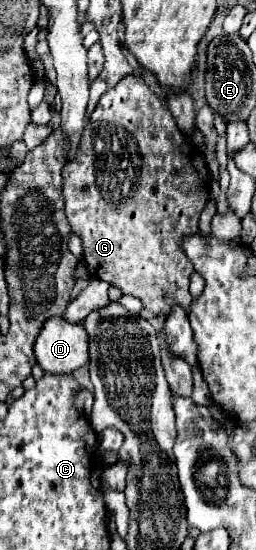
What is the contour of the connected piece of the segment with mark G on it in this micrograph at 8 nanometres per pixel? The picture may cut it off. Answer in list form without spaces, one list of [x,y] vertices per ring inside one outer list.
[[[125,75],[115,87],[111,87],[97,103],[95,111],[91,113],[91,117],[85,121],[85,129],[83,129],[83,135],[81,135],[81,151],[77,151],[77,159],[73,159],[73,165],[65,165],[63,169],[63,197],[65,197],[65,213],[67,213],[67,219],[71,223],[71,229],[73,233],[77,233],[83,241],[83,259],[87,263],[87,269],[93,277],[97,279],[103,279],[107,281],[109,285],[115,285],[119,287],[123,293],[129,293],[129,295],[135,295],[137,299],[143,301],[145,309],[149,309],[153,315],[169,315],[173,311],[175,305],[183,307],[189,315],[191,311],[191,303],[193,303],[193,297],[189,293],[189,279],[193,275],[193,263],[185,257],[185,253],[181,251],[179,247],[179,239],[185,235],[185,233],[197,233],[199,231],[199,217],[209,201],[209,189],[211,189],[211,175],[209,175],[209,169],[207,169],[207,163],[205,163],[205,157],[201,155],[199,149],[195,151],[187,151],[185,145],[187,145],[187,137],[181,135],[181,131],[177,129],[177,123],[175,119],[171,117],[171,113],[167,111],[167,105],[165,101],[161,101],[151,89],[149,85],[143,81],[141,75]]]

